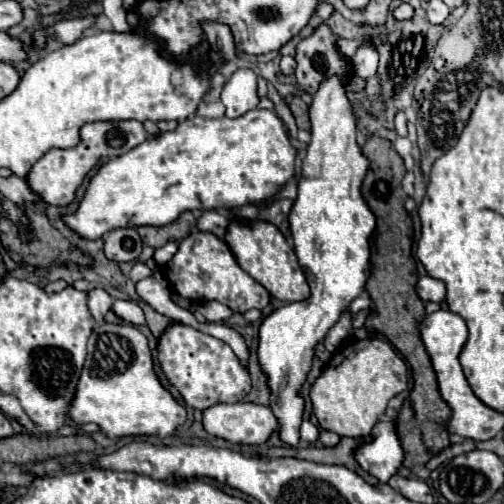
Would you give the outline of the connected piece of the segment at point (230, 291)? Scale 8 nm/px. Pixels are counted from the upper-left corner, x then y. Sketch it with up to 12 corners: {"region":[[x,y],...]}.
{"region":[[192,231],[162,267],[190,301],[234,313],[270,293],[240,269],[226,241]]}

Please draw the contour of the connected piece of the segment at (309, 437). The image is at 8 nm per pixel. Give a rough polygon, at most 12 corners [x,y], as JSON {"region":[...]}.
{"region":[[302,421],[300,439],[318,441],[318,429],[312,421]]}

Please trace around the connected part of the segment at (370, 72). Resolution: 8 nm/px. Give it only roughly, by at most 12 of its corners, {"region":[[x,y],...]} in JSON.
{"region":[[368,45],[352,57],[354,73],[362,79],[376,75],[378,51]]}

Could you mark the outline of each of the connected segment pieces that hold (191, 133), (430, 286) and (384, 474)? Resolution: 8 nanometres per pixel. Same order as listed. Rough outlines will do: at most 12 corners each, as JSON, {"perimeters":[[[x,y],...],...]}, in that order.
{"perimeters":[[[272,111],[192,115],[106,161],[60,221],[94,241],[276,195]],[[420,277],[418,297],[442,303],[446,285],[434,277]],[[394,421],[372,429],[356,451],[364,471],[386,483],[402,465]]]}

